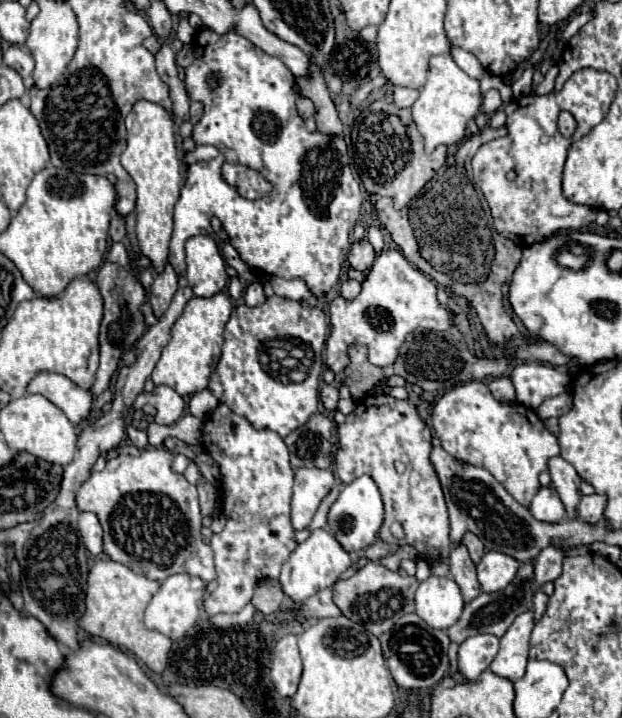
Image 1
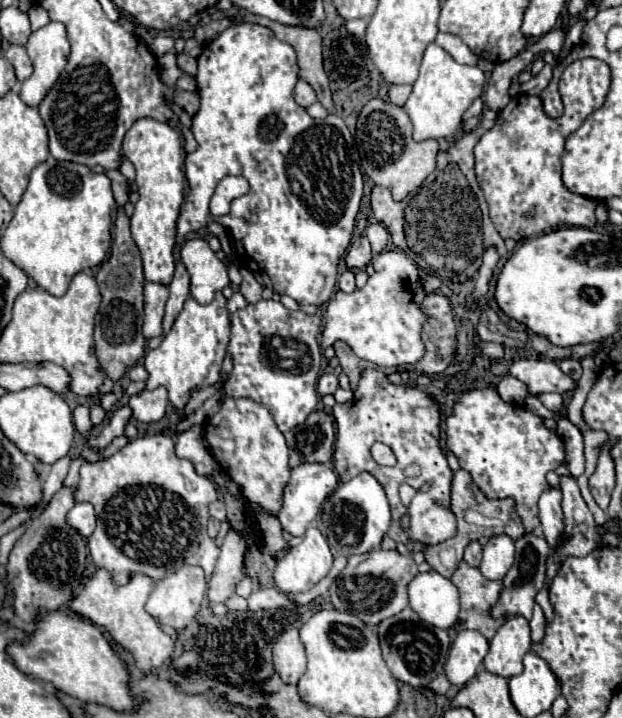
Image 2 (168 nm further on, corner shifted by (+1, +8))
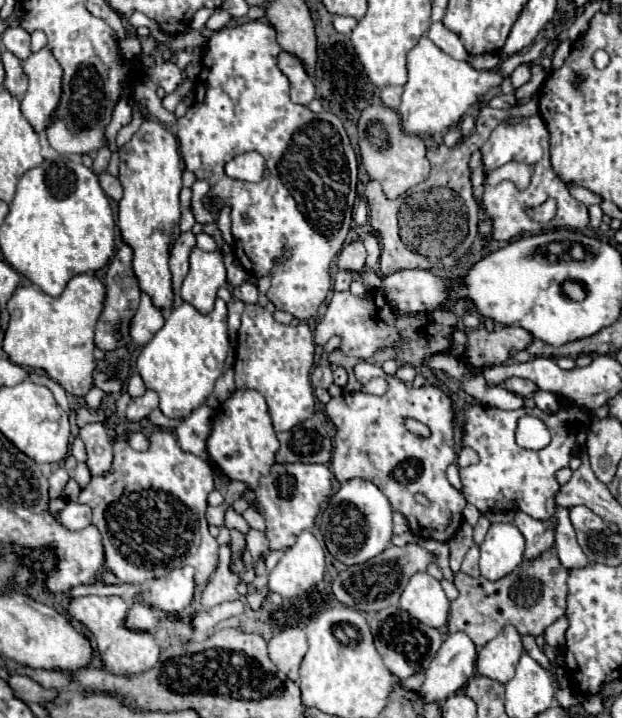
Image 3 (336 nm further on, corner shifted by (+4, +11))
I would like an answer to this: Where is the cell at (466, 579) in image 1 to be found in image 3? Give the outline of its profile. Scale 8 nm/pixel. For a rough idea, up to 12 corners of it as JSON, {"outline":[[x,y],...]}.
{"outline":[[552,552],[496,582],[454,572],[450,632],[538,636],[566,612]]}

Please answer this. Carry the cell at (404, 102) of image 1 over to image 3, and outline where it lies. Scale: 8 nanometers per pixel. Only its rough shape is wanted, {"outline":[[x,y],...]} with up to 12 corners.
{"outline":[[402,86],[382,88],[382,102],[390,108],[398,108]]}

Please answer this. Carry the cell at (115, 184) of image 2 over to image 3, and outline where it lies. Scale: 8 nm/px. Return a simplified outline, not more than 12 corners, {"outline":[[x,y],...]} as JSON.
{"outline":[[102,146],[94,158],[92,170],[106,172],[110,162],[108,146]]}

